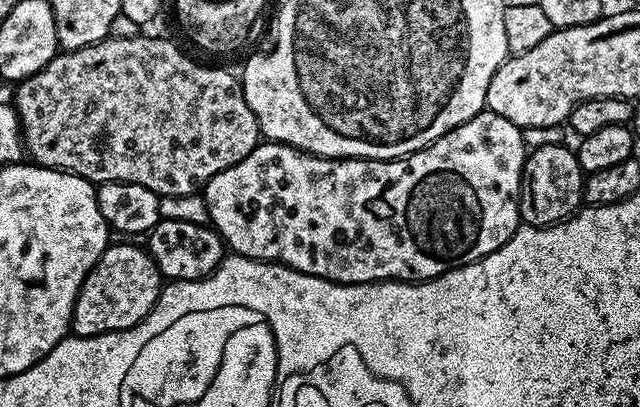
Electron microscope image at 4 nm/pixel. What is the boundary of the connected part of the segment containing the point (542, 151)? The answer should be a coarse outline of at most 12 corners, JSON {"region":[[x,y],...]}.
{"region":[[561,143],[522,167],[518,218],[553,227],[583,206],[584,172]]}

